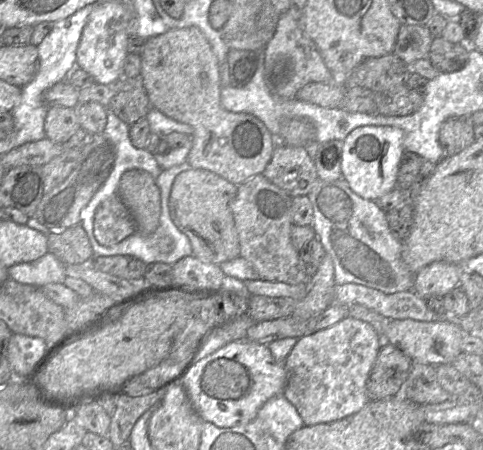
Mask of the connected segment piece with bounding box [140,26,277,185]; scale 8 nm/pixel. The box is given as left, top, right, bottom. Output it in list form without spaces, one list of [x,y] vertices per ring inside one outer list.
[[[197,27],[169,29],[148,39],[141,53],[140,78],[152,108],[192,127],[192,148],[186,161],[191,168],[213,172],[235,185],[262,174],[272,158],[277,140],[255,116],[229,112],[222,107],[219,62],[209,41]]]

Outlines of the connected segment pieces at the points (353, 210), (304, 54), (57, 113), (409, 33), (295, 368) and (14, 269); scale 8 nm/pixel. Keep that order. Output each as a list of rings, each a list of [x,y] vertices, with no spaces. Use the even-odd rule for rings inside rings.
[[[343,178],[335,181],[318,179],[307,197],[313,208],[312,228],[326,254],[332,259],[335,285],[358,284],[386,294],[412,290],[415,274],[402,260],[403,241],[399,241],[392,235],[385,213],[374,201],[363,199],[355,194]]]
[[[288,11],[281,14],[272,39],[264,47],[264,80],[270,93],[281,99],[296,99],[297,92],[309,83],[331,83],[332,73],[326,67],[314,43],[303,33],[299,20],[294,19]]]
[[[61,106],[48,107],[44,124],[46,138],[55,143],[64,143],[78,129],[80,124],[77,109]]]
[[[401,25],[392,54],[405,64],[426,59],[432,39],[425,26]]]
[[[346,317],[331,327],[306,334],[296,341],[284,361],[286,383],[283,396],[296,408],[305,426],[343,419],[357,413],[369,402],[366,383],[382,341],[370,324],[351,317]]]
[[[47,252],[38,260],[20,263],[7,269],[10,279],[25,285],[42,287],[50,283],[63,283],[67,277],[65,265]]]

